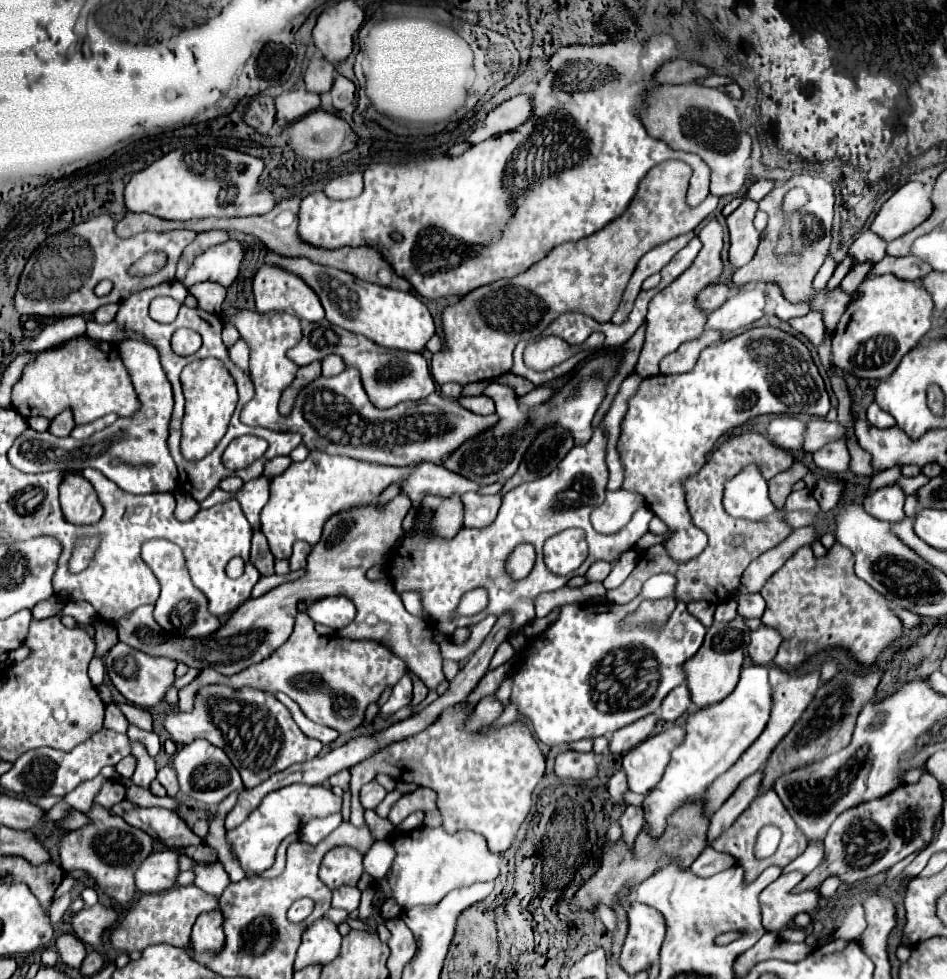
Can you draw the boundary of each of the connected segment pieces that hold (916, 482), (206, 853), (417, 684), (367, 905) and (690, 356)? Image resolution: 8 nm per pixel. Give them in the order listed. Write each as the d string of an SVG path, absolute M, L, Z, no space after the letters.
M919 474L919 476L915 476L915 478L903 476L903 478L899 480L899 484L905 488L905 494L913 494L913 492L917 492L917 488L921 488L923 484L927 484L927 480L929 480L929 476L925 476L925 474Z
M199 844L199 846L187 846L183 848L183 852L193 858L193 860L199 860L199 862L215 862L217 860L217 854L213 848L205 846L205 844Z
M413 676L413 702L411 702L411 706L417 706L421 700L425 700L427 692L429 692L427 686L417 676Z
M367 888L361 896L361 904L359 904L359 918L361 920L367 920L373 914L373 894L375 894L375 890Z
M705 330L703 336L699 340L693 340L693 342L687 342L683 344L679 350L675 350L673 354L665 356L659 364L659 370L661 374L681 374L681 372L689 372L697 358L699 358L699 352L703 348L707 348L709 344L717 342L723 338L723 332L713 332L713 330Z

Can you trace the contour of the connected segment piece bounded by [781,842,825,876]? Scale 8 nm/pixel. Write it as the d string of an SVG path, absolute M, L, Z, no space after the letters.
M809 842L807 848L805 848L805 852L803 852L801 856L797 856L797 858L793 860L793 864L787 864L781 874L793 872L793 870L801 870L801 872L807 876L807 874L813 872L817 866L821 866L823 860L825 860L825 846L823 846L821 842Z

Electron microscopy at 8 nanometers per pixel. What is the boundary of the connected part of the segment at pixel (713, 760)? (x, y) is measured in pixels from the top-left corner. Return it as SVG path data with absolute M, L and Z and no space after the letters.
M751 664L741 670L737 688L719 704L697 710L687 718L685 742L675 748L671 762L659 784L649 792L643 802L643 818L647 824L647 834L657 840L663 836L667 818L681 808L689 798L703 794L709 784L727 772L737 758L759 738L763 732L773 706L773 692L767 680L767 666Z

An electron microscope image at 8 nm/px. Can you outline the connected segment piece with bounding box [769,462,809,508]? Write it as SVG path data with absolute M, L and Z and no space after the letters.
M795 462L789 470L773 476L773 478L769 480L769 496L771 496L771 502L777 504L777 508L781 508L781 506L785 504L789 492L791 492L791 486L793 486L797 480L801 480L807 472L809 472L809 470L807 470L803 464Z

